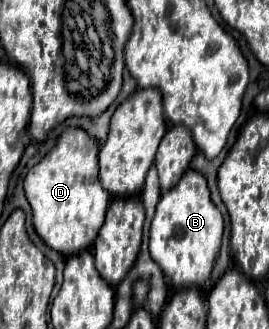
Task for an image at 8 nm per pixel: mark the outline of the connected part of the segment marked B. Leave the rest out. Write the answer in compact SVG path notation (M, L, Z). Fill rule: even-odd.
M189 168L185 176L181 176L177 188L171 188L161 196L151 222L149 250L153 260L159 264L167 286L203 286L211 278L211 270L219 256L221 236L223 216L211 202L207 180L201 172Z

